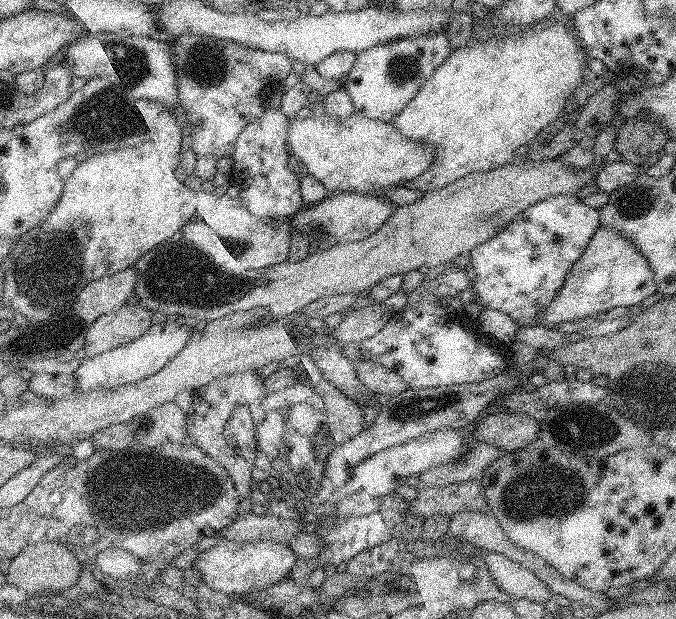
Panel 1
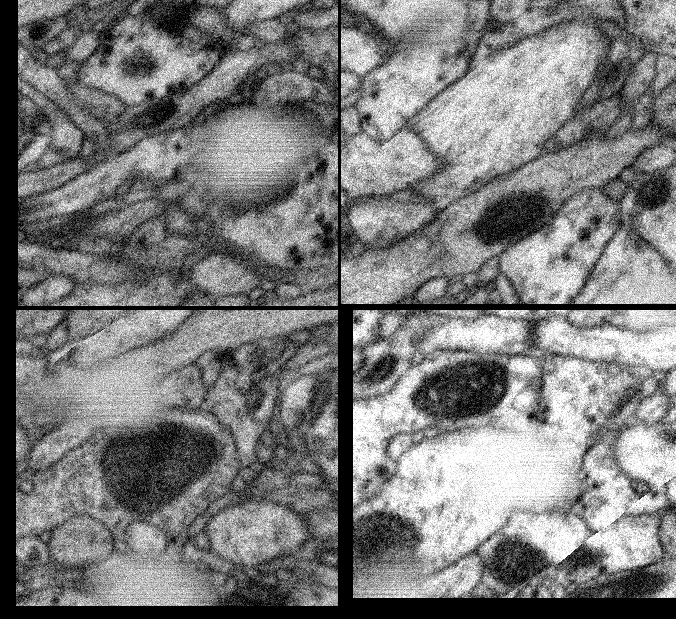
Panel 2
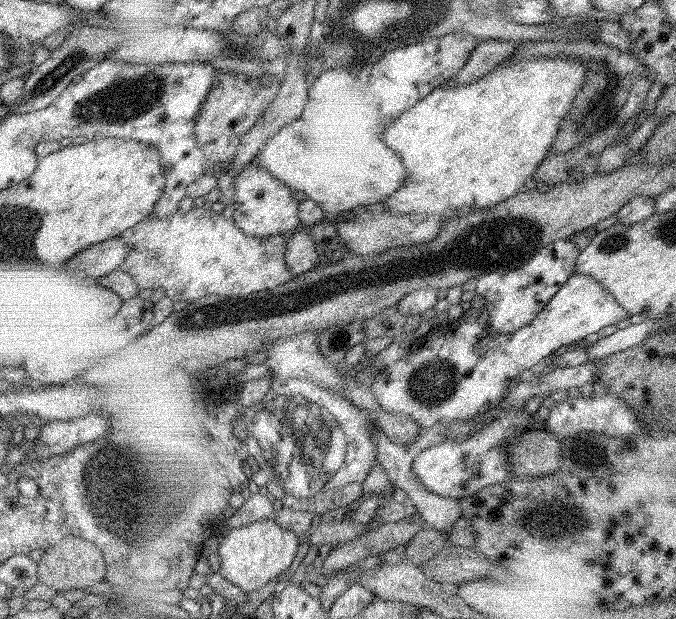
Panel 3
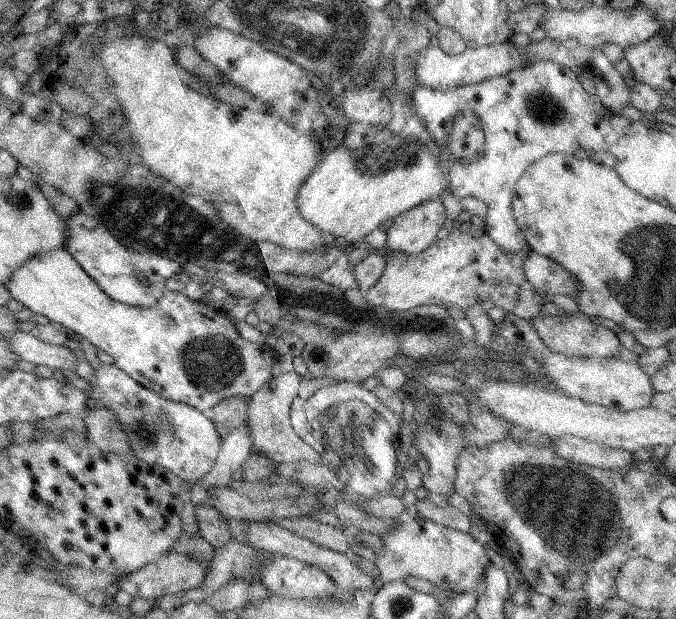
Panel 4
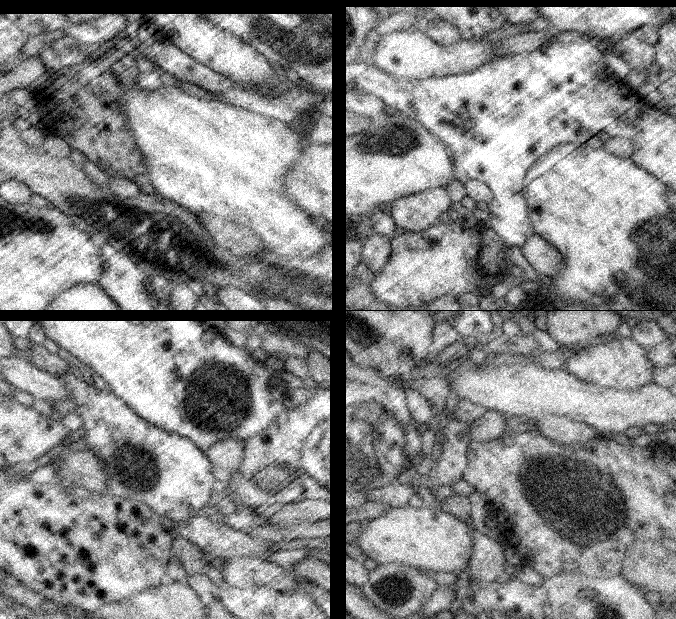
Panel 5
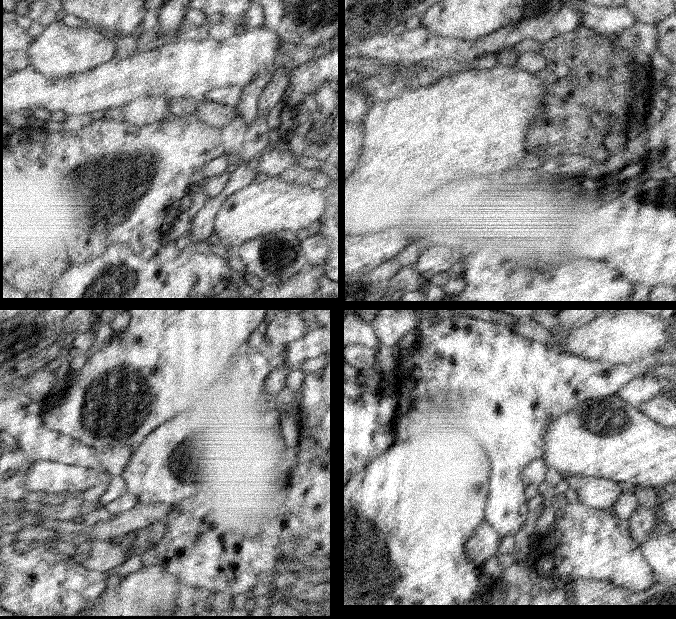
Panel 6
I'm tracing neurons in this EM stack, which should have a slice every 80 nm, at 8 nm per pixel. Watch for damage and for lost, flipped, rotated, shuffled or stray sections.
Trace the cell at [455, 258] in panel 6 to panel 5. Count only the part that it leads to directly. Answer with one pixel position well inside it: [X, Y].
[238, 303]

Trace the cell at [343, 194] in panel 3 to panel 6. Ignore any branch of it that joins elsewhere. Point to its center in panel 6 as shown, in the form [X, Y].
[605, 437]

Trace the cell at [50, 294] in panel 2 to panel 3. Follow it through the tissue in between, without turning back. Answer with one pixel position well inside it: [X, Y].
[354, 599]

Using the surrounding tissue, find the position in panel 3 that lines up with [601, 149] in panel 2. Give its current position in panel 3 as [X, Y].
[578, 197]

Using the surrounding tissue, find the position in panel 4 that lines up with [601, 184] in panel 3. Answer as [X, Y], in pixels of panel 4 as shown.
[48, 140]

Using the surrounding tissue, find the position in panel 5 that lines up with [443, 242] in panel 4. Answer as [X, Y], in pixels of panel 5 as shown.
[447, 227]

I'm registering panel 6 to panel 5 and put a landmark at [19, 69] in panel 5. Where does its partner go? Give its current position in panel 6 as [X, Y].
[663, 57]

